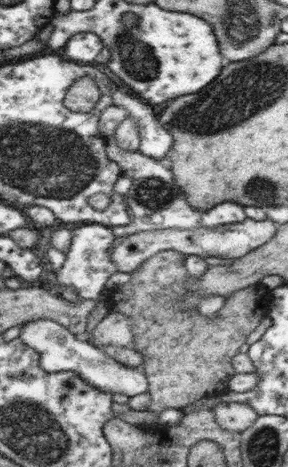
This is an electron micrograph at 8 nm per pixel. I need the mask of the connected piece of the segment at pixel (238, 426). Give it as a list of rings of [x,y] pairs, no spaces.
[[[230,402],[221,403],[212,409],[215,413],[215,421],[230,432],[243,433],[257,420],[258,414],[245,403]]]

